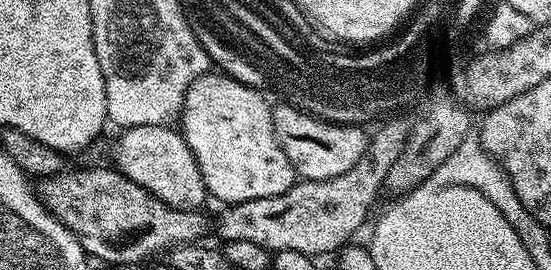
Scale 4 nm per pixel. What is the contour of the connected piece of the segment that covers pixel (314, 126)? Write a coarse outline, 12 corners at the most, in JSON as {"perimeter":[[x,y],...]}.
{"perimeter":[[292,102],[273,115],[287,161],[343,167],[369,148],[361,125],[325,122]]}

